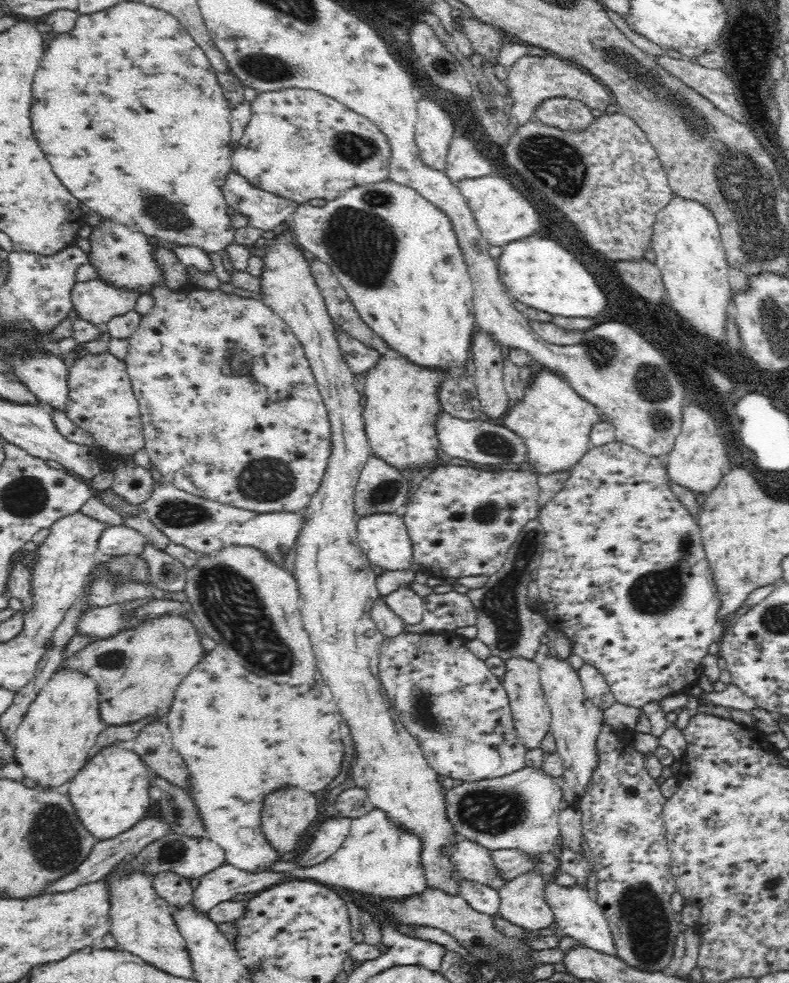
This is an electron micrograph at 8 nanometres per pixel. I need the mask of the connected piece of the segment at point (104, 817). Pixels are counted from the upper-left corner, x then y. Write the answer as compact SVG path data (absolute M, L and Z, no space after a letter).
M112 744L102 748L98 756L95 755L73 775L68 794L79 819L101 841L129 831L148 818L150 807L155 805L149 794L151 778L150 768L137 752Z

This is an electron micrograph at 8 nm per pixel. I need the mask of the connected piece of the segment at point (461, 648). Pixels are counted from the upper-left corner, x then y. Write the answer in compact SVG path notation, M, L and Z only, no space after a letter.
M453 631L442 632L422 632L422 633L404 633L395 637L387 637L381 645L381 653L378 654L378 679L382 685L385 695L393 706L393 711L397 713L398 722L417 738L421 751L424 753L428 764L439 774L450 776L450 778L460 778L461 782L480 782L491 778L506 776L526 767L526 752L529 750L524 744L518 742L517 733L513 727L513 715L510 711L508 693L497 676L485 664L484 659L475 656L467 646L468 639L459 636Z

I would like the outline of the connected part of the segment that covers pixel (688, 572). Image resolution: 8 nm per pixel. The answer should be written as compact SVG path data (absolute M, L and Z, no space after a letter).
M614 440L605 445L595 445L574 465L570 470L571 475L566 481L566 487L550 500L538 515L542 528L546 532L542 548L546 548L546 556L552 562L548 566L538 566L532 570L534 580L540 586L540 604L538 608L542 615L553 628L562 630L571 640L572 652L584 659L584 666L578 670L580 681L584 685L586 697L603 710L610 705L620 703L642 708L645 704L660 701L667 697L688 694L699 681L703 674L702 660L710 655L709 649L712 642L718 638L720 632L720 618L716 616L720 608L720 598L714 588L713 570L709 568L708 557L705 554L701 530L694 516L687 507L678 499L671 489L671 480L662 458L648 456L641 450Z

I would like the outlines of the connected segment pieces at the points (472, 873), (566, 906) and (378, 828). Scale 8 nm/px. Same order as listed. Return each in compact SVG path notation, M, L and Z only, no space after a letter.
M461 838L450 854L452 864L466 880L487 884L499 890L504 881L494 868L494 861L485 846L466 838Z
M550 881L545 890L545 898L552 907L555 921L560 925L562 935L570 936L579 940L584 947L606 953L610 957L616 957L614 950L614 933L610 931L610 925L603 913L603 908L592 898L588 891L578 886L562 887L554 881Z
M376 808L364 816L352 818L350 834L328 860L316 866L302 866L300 860L279 860L272 869L283 877L296 876L332 888L346 888L380 908L385 901L408 899L430 887L421 861L424 847L423 840L415 832L394 824L381 808Z

